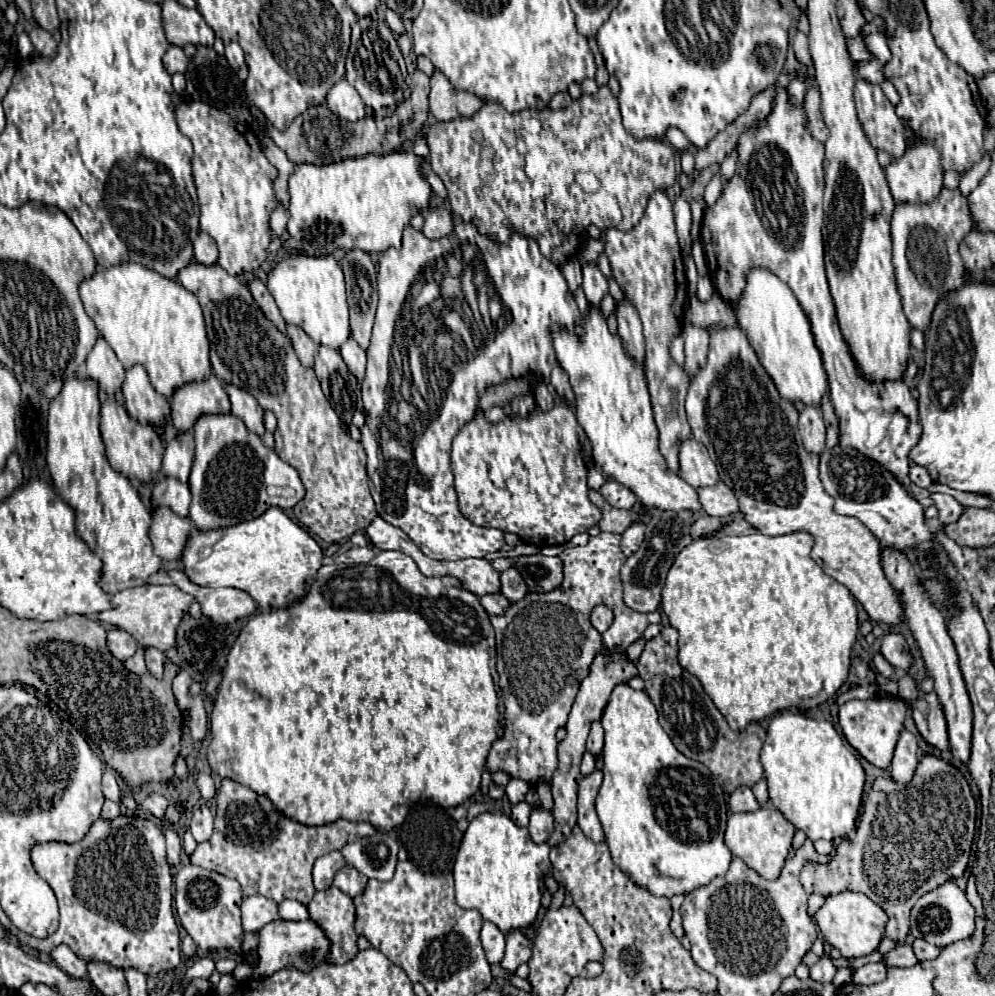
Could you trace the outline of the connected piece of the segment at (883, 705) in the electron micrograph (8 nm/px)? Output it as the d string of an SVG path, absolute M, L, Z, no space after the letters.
M876 696L867 700L850 700L850 702L842 704L839 707L838 721L846 740L852 744L852 748L860 756L864 756L876 768L888 770L892 754L894 754L894 746L896 746L896 740L902 730L902 722L904 722L907 712L907 705L901 698Z

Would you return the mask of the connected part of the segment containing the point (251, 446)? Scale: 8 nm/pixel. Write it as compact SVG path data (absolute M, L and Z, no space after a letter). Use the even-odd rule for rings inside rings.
M232 414L200 416L192 428L196 454L190 472L190 518L202 530L232 526L260 516L266 508L292 508L304 498L304 486L298 472L282 462L278 454L266 448L258 434L250 434Z

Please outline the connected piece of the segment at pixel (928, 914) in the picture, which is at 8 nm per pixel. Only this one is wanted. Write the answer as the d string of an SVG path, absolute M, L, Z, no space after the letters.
M950 880L942 886L938 886L936 890L924 894L914 904L912 916L910 916L910 932L914 934L914 938L922 938L938 948L944 948L944 946L954 944L958 940L970 938L976 930L974 918L976 918L974 906L966 900L966 894L956 886L956 882Z

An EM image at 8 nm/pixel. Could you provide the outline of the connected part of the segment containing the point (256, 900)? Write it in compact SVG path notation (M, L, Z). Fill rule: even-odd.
M250 896L242 902L244 932L260 932L262 926L278 920L278 906L264 896Z

